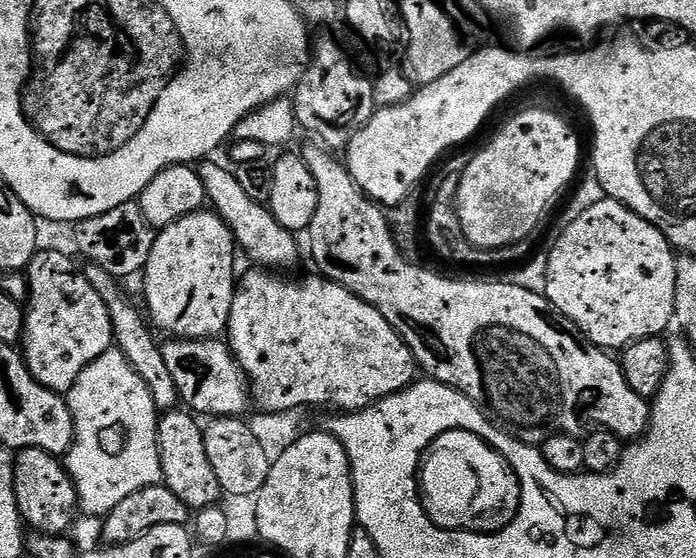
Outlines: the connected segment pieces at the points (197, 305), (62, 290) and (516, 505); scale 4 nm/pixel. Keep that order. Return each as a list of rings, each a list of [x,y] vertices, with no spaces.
[[[201,210],[186,218],[178,218],[178,222],[159,229],[155,233],[149,260],[142,271],[144,300],[148,303],[146,312],[151,323],[157,329],[160,327],[162,331],[168,332],[164,334],[178,340],[207,340],[219,337],[228,327],[232,298],[238,291],[236,254],[238,255],[237,242],[231,230],[222,217],[212,210]]]
[[[37,251],[29,262],[26,275],[28,278],[28,299],[24,314],[24,339],[22,341],[22,355],[30,374],[42,386],[51,392],[67,394],[74,386],[78,374],[90,366],[90,362],[98,359],[102,353],[113,347],[114,337],[108,308],[98,298],[98,290],[90,286],[83,271],[76,272],[77,261],[63,254]]]
[[[447,432],[432,441],[420,467],[422,502],[433,524],[444,531],[500,532],[520,508],[520,483],[513,470],[480,436],[469,432]]]

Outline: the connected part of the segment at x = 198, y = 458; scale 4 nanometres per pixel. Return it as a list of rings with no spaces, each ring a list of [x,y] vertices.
[[[168,410],[159,417],[156,433],[164,487],[178,494],[178,498],[189,510],[219,505],[222,499],[220,483],[210,466],[210,458],[206,458],[206,442],[201,421],[191,411]]]

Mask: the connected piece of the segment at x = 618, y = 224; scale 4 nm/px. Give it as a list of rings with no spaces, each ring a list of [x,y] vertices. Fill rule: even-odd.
[[[599,198],[577,220],[572,220],[564,228],[564,233],[557,238],[552,244],[552,249],[548,252],[548,265],[544,268],[544,288],[542,287],[542,295],[550,301],[565,316],[576,331],[580,333],[583,339],[595,344],[597,348],[605,350],[623,350],[628,345],[641,340],[647,336],[660,336],[667,330],[668,324],[674,320],[674,286],[676,285],[676,261],[677,253],[674,251],[667,238],[656,229],[652,223],[646,218],[642,218],[638,214],[634,214],[634,210],[630,210],[626,206],[622,206],[617,200],[609,200],[607,198]]]

